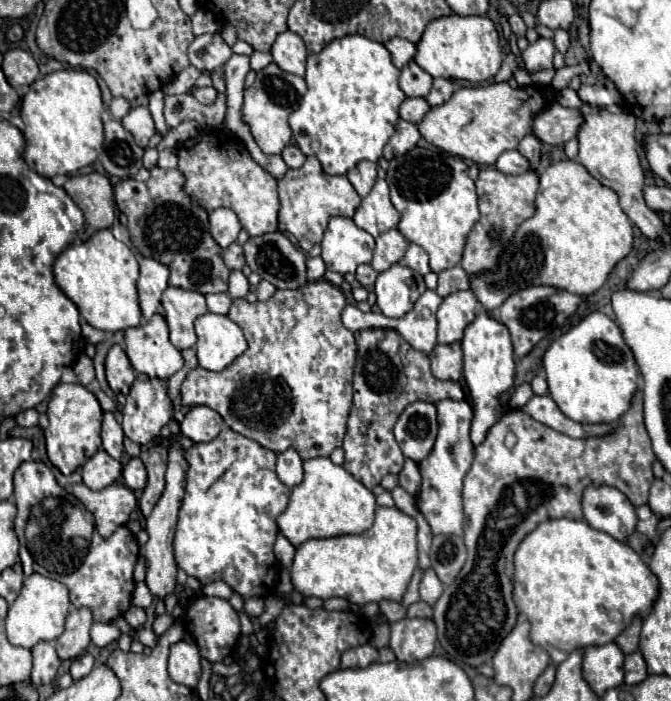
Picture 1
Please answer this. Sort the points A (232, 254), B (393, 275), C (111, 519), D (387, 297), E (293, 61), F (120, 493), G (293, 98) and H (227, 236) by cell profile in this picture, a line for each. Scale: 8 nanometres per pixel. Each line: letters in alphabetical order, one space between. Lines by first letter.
A
B D
C F
E
G
H

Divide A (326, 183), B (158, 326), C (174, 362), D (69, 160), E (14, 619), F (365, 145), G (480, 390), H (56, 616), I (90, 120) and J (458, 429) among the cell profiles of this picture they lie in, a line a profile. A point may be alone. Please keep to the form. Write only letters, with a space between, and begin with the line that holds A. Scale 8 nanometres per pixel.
A
B C
D I
E H
F
G
J

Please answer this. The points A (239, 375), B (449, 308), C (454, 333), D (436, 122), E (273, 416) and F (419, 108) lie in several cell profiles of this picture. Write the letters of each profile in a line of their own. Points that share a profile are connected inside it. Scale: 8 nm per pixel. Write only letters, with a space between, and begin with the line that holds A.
A E
B C
D
F

